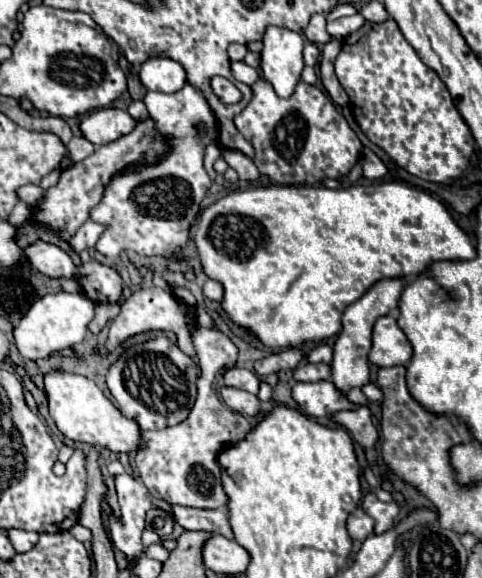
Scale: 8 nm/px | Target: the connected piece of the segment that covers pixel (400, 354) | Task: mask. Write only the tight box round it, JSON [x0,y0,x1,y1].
[368,316,412,368]

